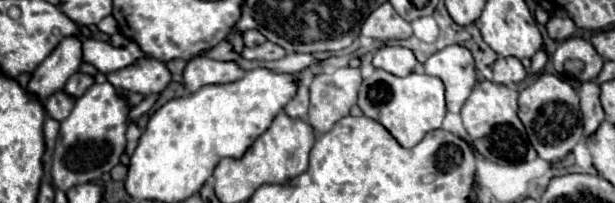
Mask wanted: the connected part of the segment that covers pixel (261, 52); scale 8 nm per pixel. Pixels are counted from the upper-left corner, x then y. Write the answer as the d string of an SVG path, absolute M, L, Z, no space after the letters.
M264 42L260 46L254 46L254 48L244 48L242 50L242 58L246 60L264 60L264 62L270 62L270 60L278 60L282 58L286 52L282 46L274 44L274 42Z

